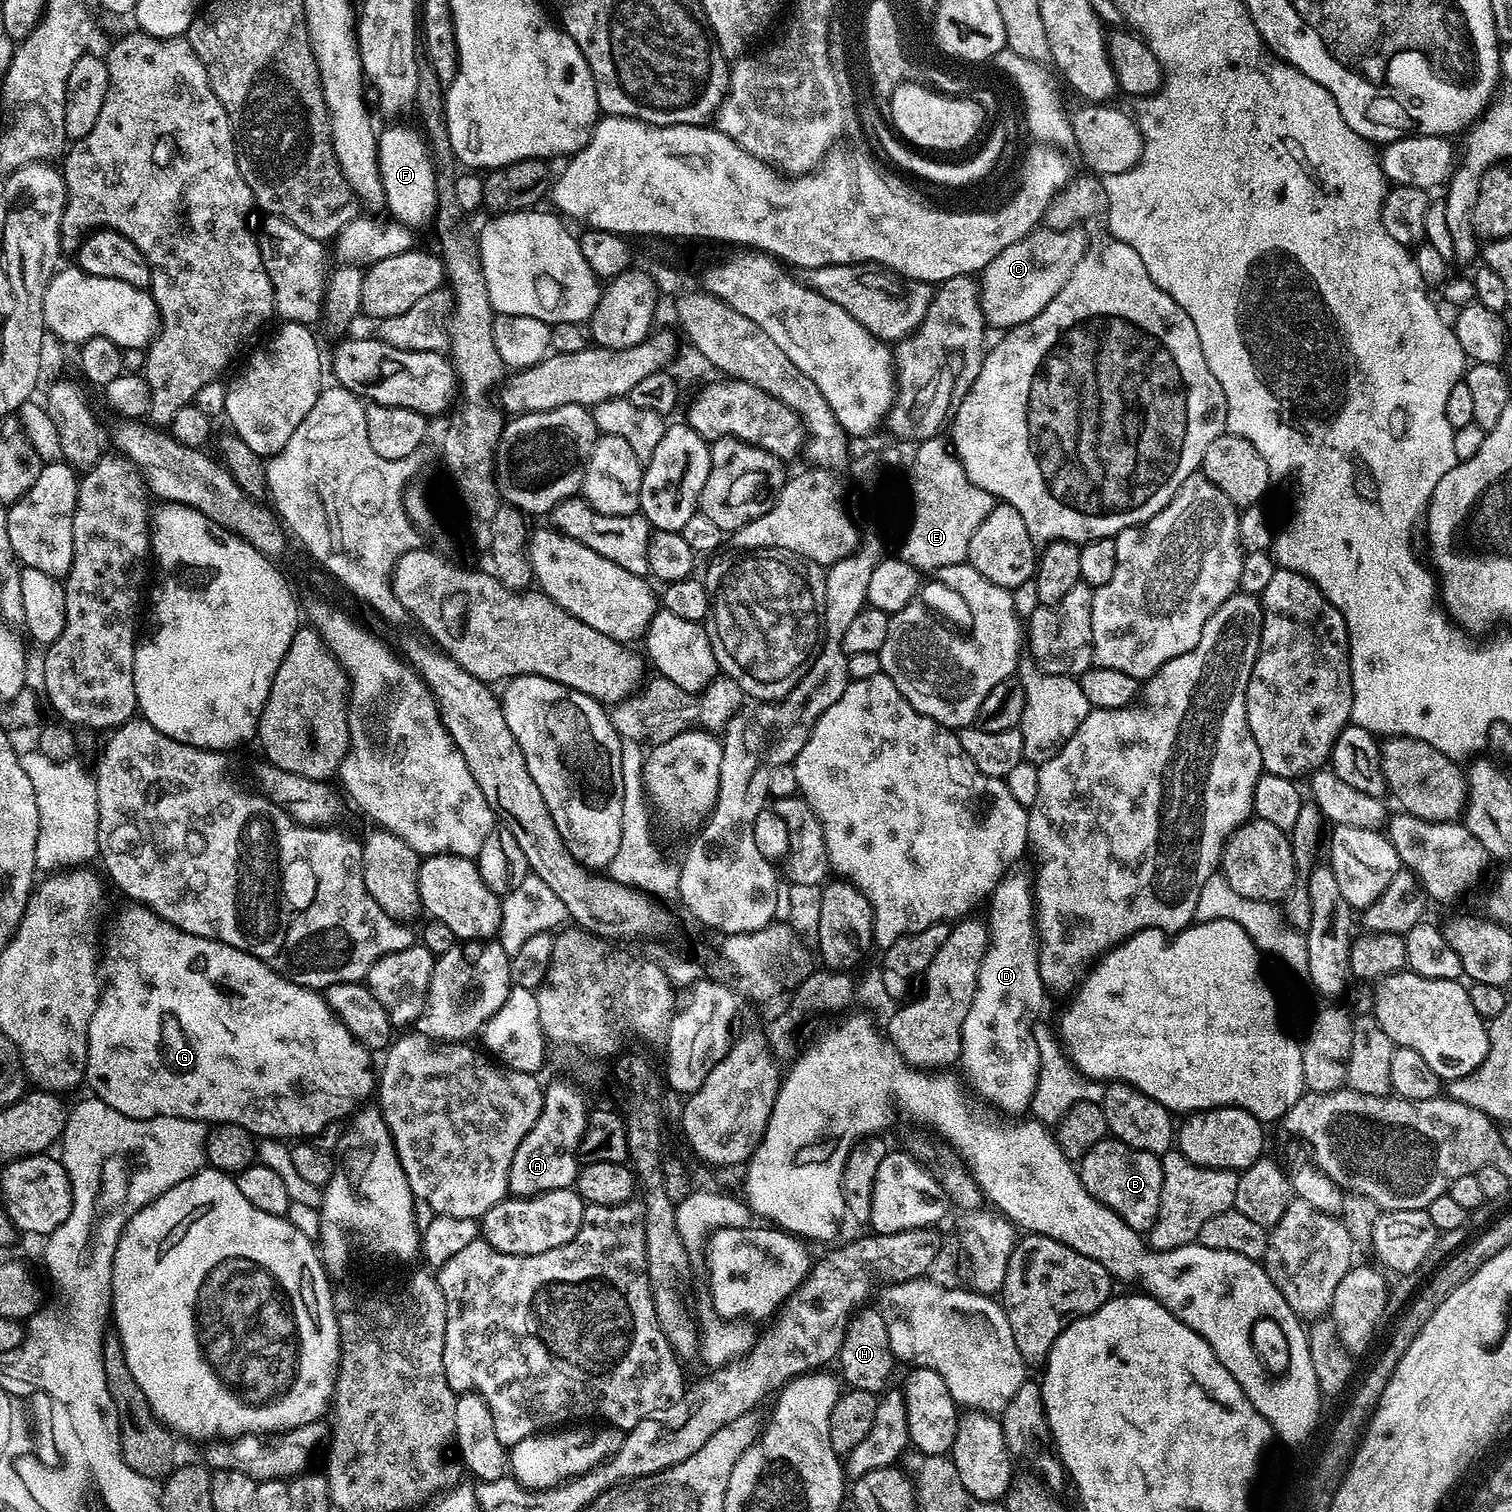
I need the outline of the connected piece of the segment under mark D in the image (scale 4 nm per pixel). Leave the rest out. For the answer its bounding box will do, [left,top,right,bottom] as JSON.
[959,875,1046,1112]

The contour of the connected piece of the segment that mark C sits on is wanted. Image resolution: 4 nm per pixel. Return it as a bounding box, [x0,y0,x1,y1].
[978,226,1087,330]

